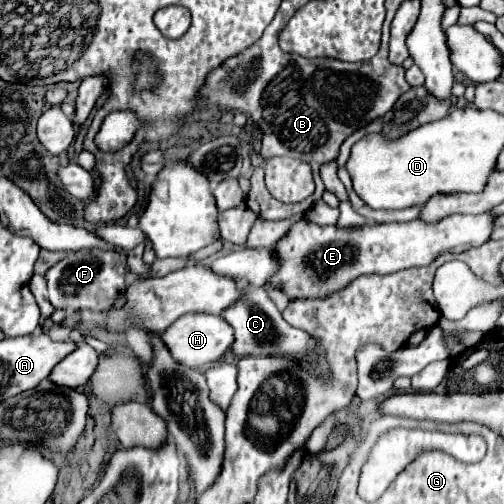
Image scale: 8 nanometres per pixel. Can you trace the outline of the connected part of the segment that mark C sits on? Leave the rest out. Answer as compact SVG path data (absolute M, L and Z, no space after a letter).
M248 287L246 295L238 299L232 307L228 307L222 317L234 327L234 345L232 351L242 357L242 355L254 355L254 357L292 357L302 361L306 355L312 355L312 345L314 339L310 339L304 331L298 331L290 327L284 319L282 313L276 309L276 305L268 299L266 291L262 287Z

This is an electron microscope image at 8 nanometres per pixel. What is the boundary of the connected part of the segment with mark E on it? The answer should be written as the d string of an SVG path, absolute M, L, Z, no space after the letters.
M492 211L480 215L448 215L436 223L414 219L408 223L382 223L360 229L340 229L336 225L318 227L302 219L284 239L278 241L276 253L280 253L282 269L270 279L270 283L284 289L290 299L324 297L346 287L360 275L386 275L408 267L428 265L442 253L478 247L490 239L494 221L496 215Z

